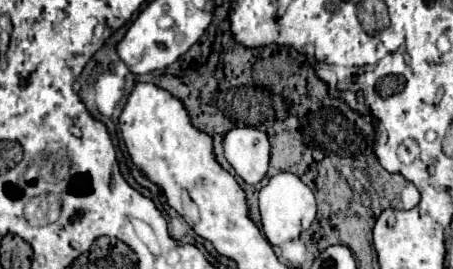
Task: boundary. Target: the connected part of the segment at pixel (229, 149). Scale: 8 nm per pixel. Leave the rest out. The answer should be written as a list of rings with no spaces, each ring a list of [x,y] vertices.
[[[237,127],[225,135],[225,159],[249,185],[257,185],[267,173],[270,143],[266,133],[251,127]]]

